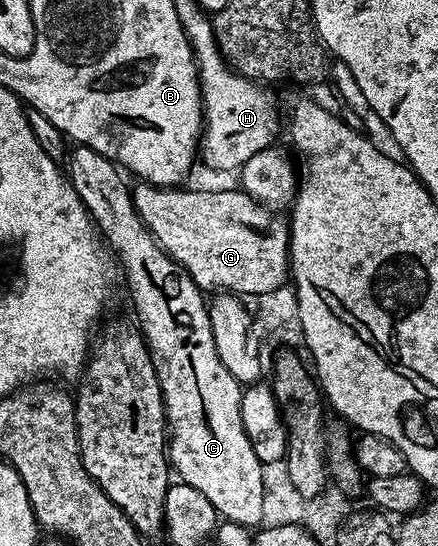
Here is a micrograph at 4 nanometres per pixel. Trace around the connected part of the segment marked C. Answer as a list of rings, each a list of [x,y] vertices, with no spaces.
[[[74,144],[67,153],[67,176],[73,190],[79,195],[79,199],[85,205],[85,210],[89,212],[89,216],[93,218],[93,224],[99,230],[100,236],[103,238],[104,244],[109,245],[117,252],[117,257],[121,260],[121,265],[125,268],[125,277],[129,280],[129,293],[133,296],[133,305],[137,308],[137,317],[141,320],[139,324],[140,332],[143,334],[145,344],[149,346],[149,353],[153,357],[153,366],[157,372],[157,378],[161,384],[161,394],[165,400],[165,419],[167,422],[167,456],[172,472],[177,473],[182,482],[191,487],[195,487],[195,491],[203,491],[203,495],[207,495],[207,499],[211,499],[211,507],[215,507],[215,511],[226,521],[234,521],[246,527],[257,527],[261,525],[263,519],[263,471],[261,460],[255,455],[255,447],[251,447],[251,439],[247,439],[245,428],[243,427],[243,415],[241,414],[241,395],[243,385],[238,378],[231,375],[231,371],[227,371],[227,367],[223,367],[223,363],[219,359],[219,351],[215,351],[215,335],[211,331],[211,319],[209,318],[209,306],[207,304],[206,294],[201,292],[201,288],[197,286],[191,279],[191,275],[182,265],[177,265],[165,254],[161,246],[151,235],[151,231],[143,223],[143,219],[139,219],[139,215],[135,211],[135,203],[131,192],[130,182],[125,182],[126,178],[119,172],[118,166],[114,165],[103,155],[99,155],[99,151],[91,151],[91,147],[86,145]]]

